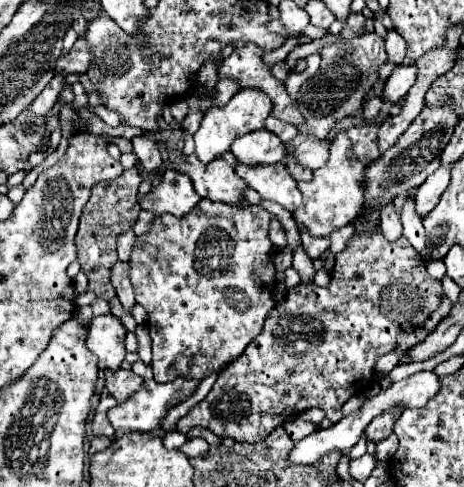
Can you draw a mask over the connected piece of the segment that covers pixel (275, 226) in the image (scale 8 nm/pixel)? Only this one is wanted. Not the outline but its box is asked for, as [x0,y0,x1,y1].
[268,221,286,247]

